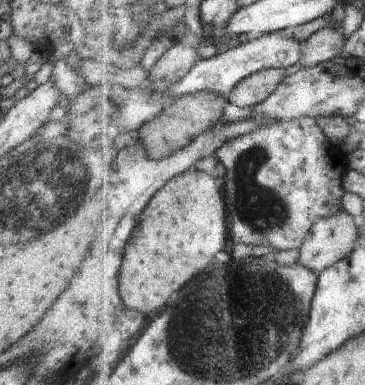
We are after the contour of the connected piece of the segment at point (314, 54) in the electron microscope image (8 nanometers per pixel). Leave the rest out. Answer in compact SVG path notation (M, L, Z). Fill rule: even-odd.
M325 27L318 31L311 39L303 42L303 61L305 68L312 68L323 62L331 61L339 56L344 41L342 29L329 29Z

